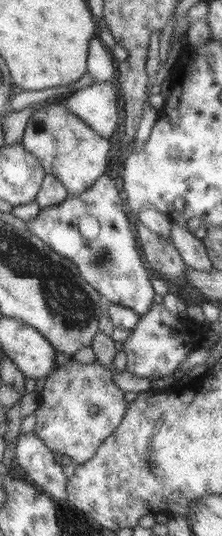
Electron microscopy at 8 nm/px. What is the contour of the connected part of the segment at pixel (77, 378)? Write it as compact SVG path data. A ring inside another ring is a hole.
M73 359L57 365L45 379L38 401L38 439L50 450L67 456L71 463L80 465L92 459L102 441L110 436L122 421L127 408L124 391L112 382L112 372L98 361L81 364Z

